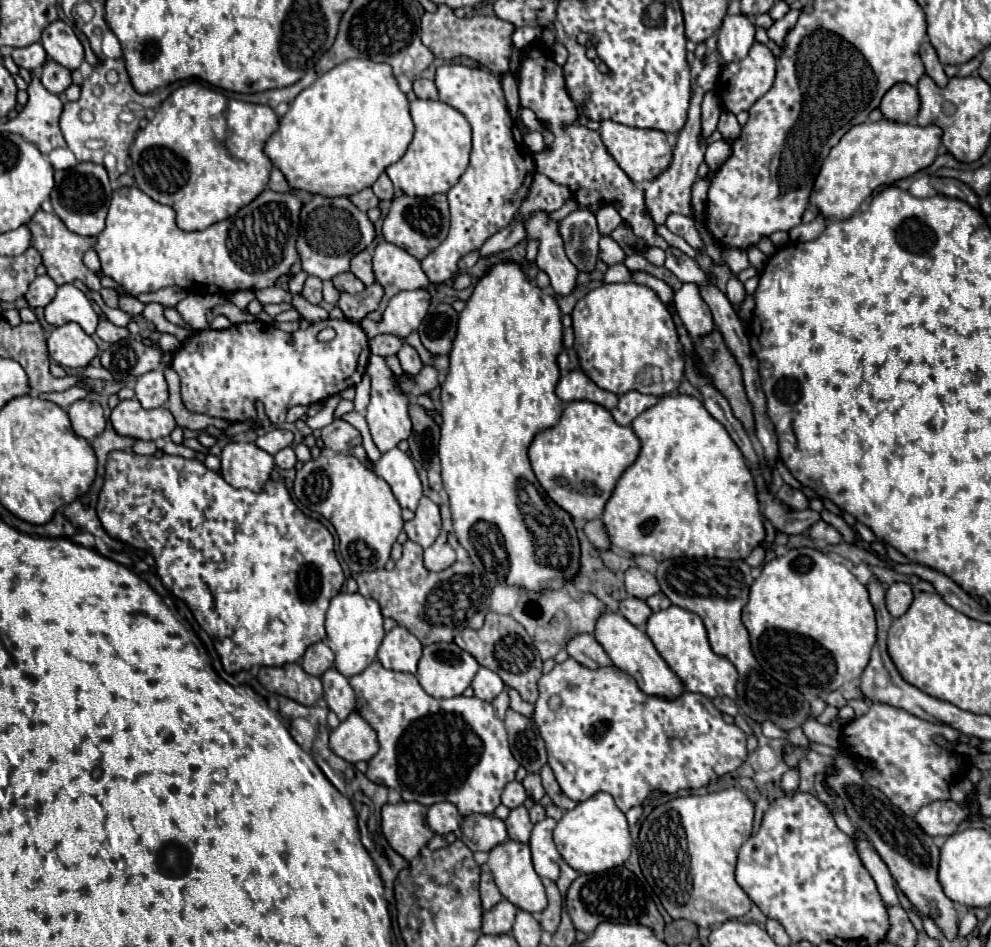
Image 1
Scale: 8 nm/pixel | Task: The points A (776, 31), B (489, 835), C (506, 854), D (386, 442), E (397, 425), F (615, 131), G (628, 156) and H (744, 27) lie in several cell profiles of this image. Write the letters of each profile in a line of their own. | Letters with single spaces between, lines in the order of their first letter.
A
B
C
D E
F G
H

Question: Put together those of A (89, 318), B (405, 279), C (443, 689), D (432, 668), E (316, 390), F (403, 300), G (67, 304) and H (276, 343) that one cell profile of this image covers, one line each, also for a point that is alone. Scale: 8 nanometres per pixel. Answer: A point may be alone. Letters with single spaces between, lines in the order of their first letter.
A G
B
C D
E H
F

